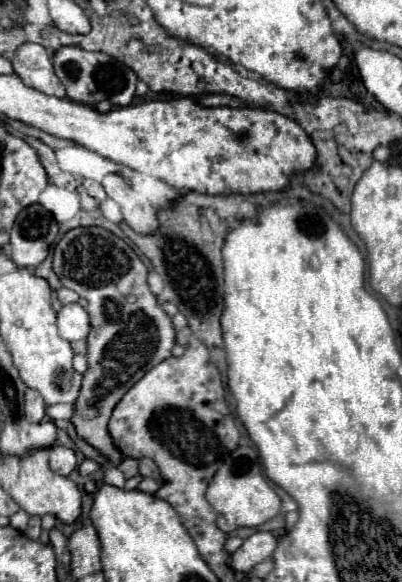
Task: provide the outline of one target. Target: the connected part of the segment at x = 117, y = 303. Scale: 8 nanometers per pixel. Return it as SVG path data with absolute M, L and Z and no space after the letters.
M76 227L64 233L54 247L54 273L64 287L88 301L86 311L92 323L88 335L90 369L84 373L72 423L80 437L116 465L122 453L108 435L108 419L122 395L140 381L146 371L172 355L176 335L172 319L164 313L148 287L146 265L124 239L104 227Z

